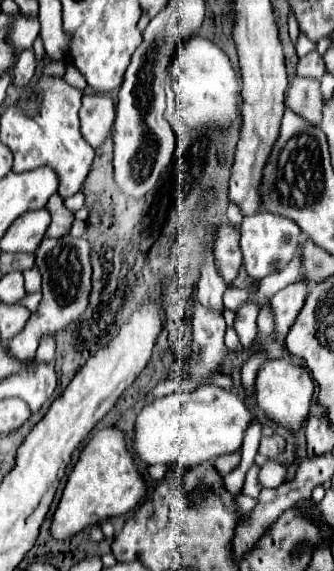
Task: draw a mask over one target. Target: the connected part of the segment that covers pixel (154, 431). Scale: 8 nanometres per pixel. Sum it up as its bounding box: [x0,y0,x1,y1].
[132,385,252,465]

